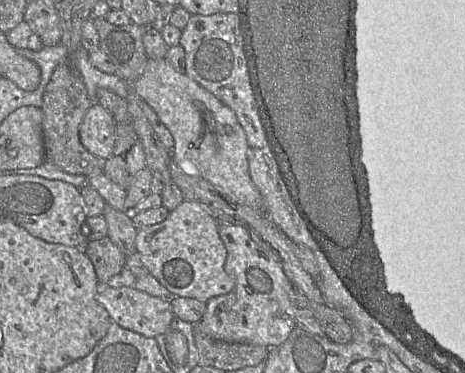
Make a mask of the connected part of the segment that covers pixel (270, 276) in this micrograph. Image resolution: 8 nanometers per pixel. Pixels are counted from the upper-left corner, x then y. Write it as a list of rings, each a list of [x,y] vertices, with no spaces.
[[[219,223],[219,235],[227,249],[224,269],[234,279],[230,293],[212,297],[200,320],[211,337],[225,342],[274,347],[283,343],[296,327],[293,319],[294,287],[286,277],[275,252],[263,241],[254,240],[243,226]]]

